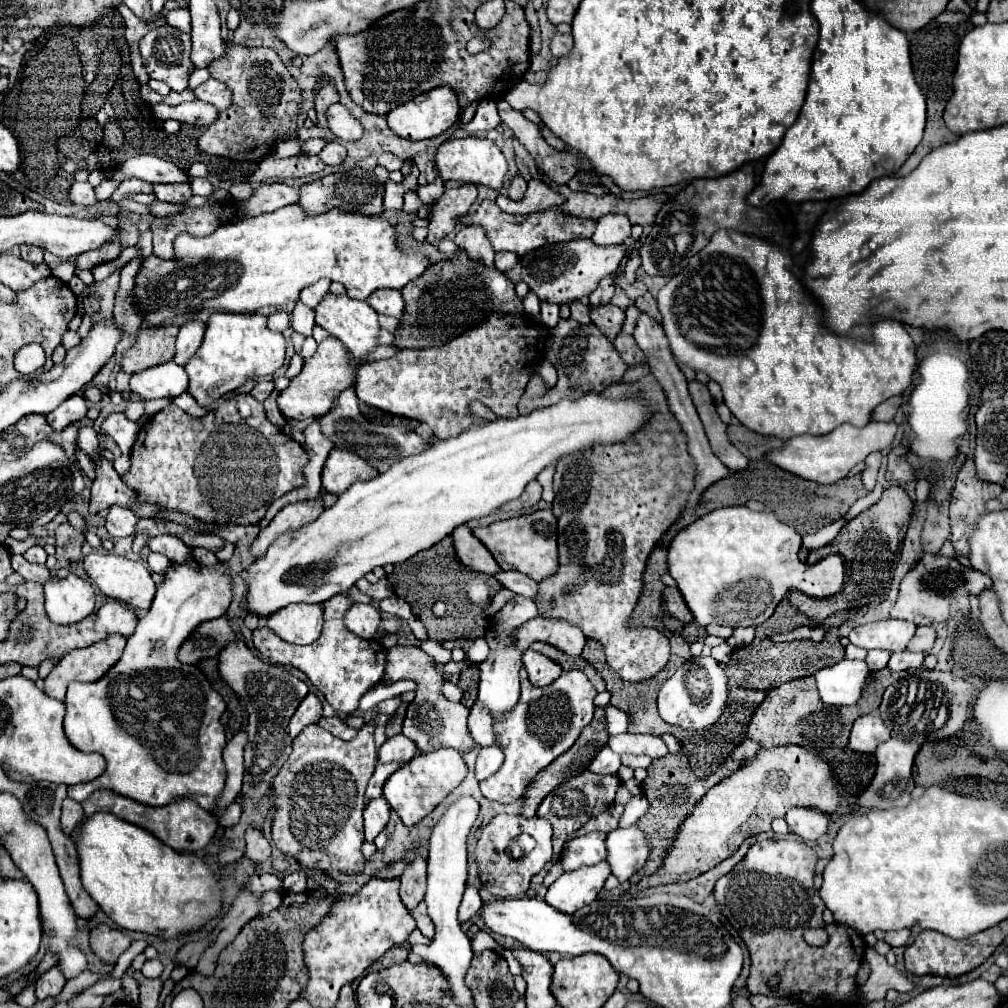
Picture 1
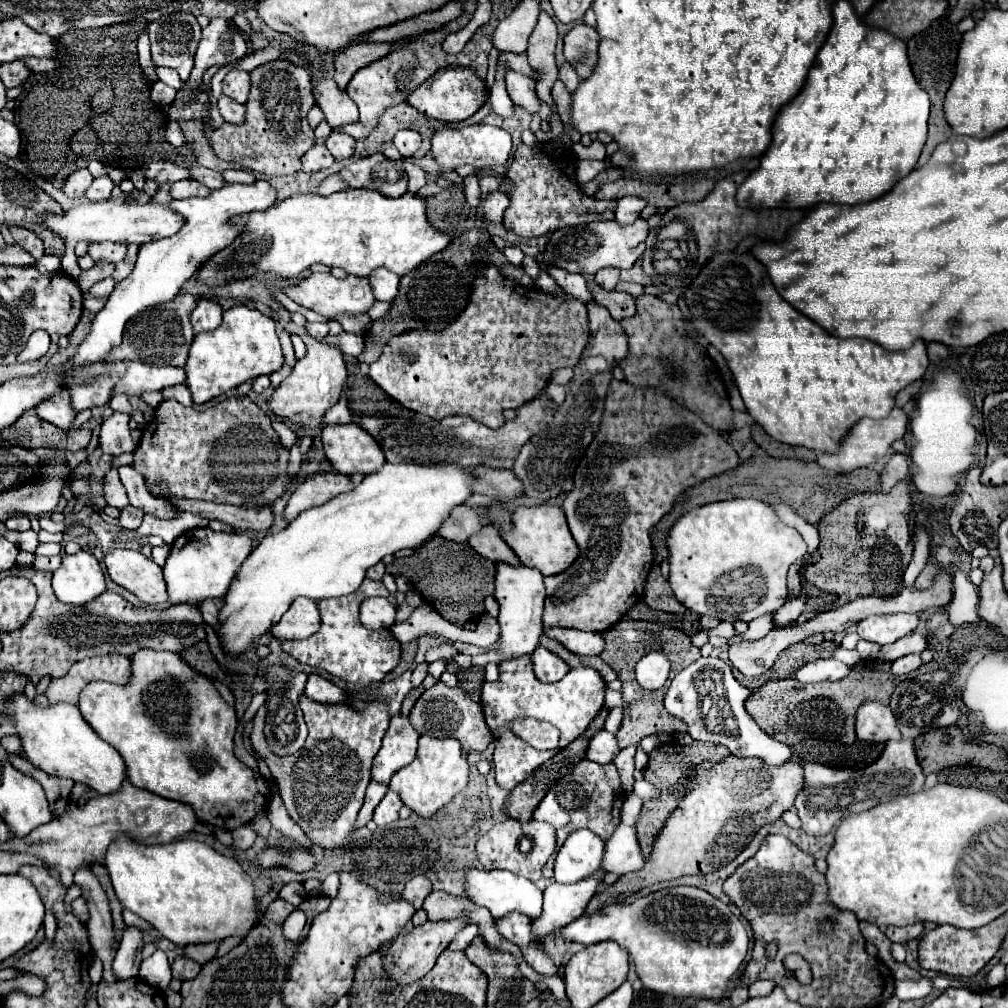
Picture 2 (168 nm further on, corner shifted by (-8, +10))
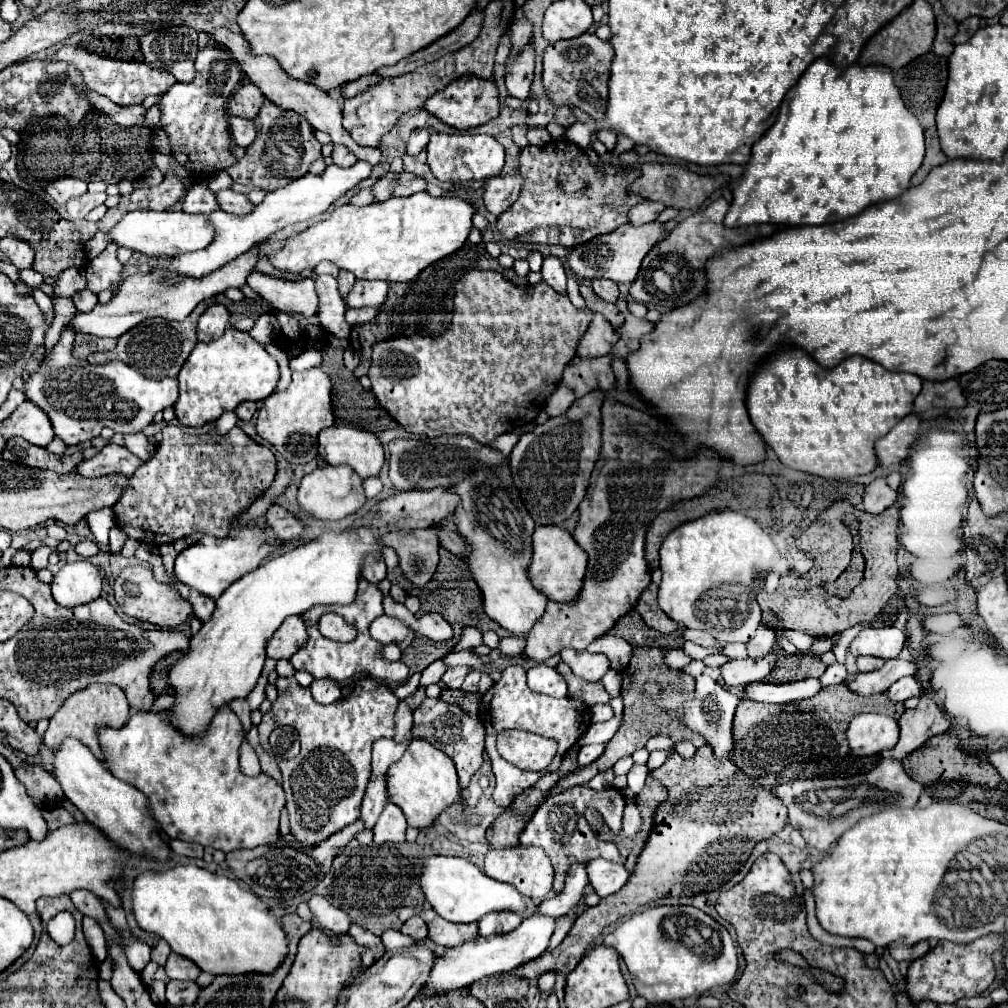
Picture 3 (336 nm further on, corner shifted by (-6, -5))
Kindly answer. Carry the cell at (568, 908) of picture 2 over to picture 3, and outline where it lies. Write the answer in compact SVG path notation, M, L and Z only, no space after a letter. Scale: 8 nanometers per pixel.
M525 917L523 923L505 933L505 935L491 935L491 937L477 937L473 941L461 943L457 947L447 949L443 955L435 953L433 959L433 967L429 973L429 979L425 981L425 987L421 989L423 995L443 995L455 989L463 989L463 987L471 987L475 981L485 979L485 977L493 977L499 973L507 973L531 959L537 959L549 945L549 939L553 935L555 929L555 919L549 917Z

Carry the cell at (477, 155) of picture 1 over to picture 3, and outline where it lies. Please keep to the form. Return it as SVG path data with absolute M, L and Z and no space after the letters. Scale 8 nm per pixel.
M433 133L427 145L427 163L433 175L443 183L471 181L471 179L491 179L499 175L505 163L503 145L491 135L469 135L469 133Z

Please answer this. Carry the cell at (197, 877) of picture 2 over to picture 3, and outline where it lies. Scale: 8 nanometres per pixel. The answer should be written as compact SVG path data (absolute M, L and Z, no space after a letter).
M177 865L175 869L153 873L145 871L133 883L133 913L141 929L165 939L171 951L191 959L201 971L211 975L245 975L245 973L269 973L285 959L287 939L281 921L271 915L269 907L251 891L239 887L237 881L215 875L195 865Z

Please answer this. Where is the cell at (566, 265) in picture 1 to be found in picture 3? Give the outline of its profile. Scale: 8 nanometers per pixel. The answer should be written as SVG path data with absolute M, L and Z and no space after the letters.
M659 221L653 223L645 223L641 227L633 227L631 223L621 225L619 229L607 233L607 235L599 235L587 243L583 243L581 247L571 249L567 263L573 269L573 273L579 279L611 279L615 283L631 283L637 277L637 271L641 267L643 257L649 253L649 249L659 243L665 237L665 225Z

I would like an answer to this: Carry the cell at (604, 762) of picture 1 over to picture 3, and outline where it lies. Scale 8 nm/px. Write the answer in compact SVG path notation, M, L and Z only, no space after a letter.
M583 745L583 747L579 749L577 761L579 761L581 767L585 767L585 765L593 763L595 759L599 759L603 751L605 751L605 745Z

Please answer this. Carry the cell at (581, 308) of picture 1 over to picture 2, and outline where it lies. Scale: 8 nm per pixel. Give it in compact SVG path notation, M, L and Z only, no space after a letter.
M549 268L549 274L555 278L555 282L565 290L565 294L589 304L593 302L593 296L589 294L587 290L587 282L581 274L569 274L569 272L563 272L563 270L557 270L557 268Z

